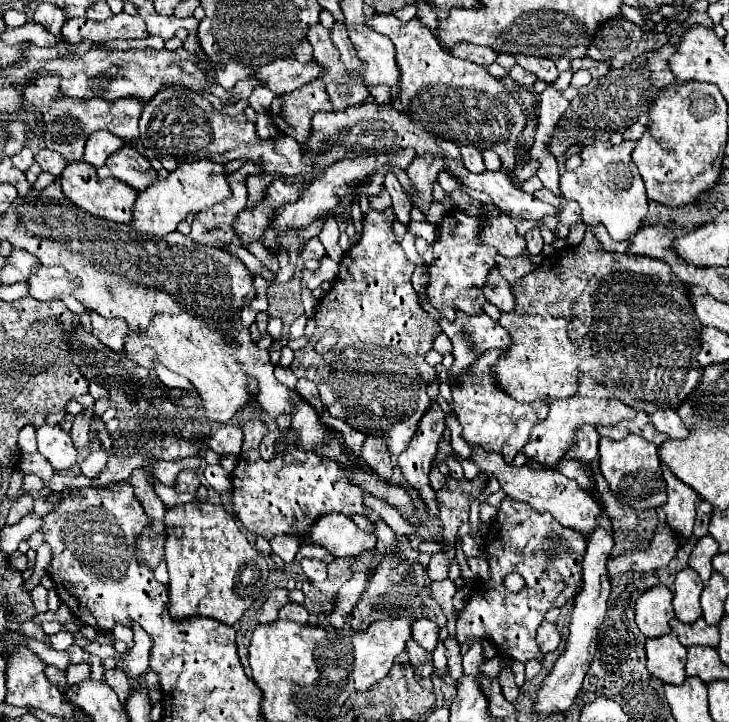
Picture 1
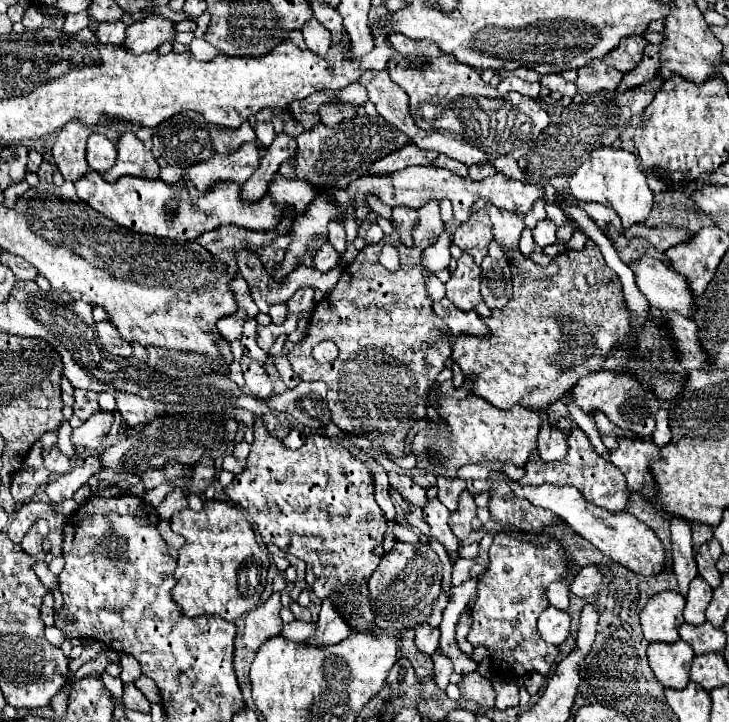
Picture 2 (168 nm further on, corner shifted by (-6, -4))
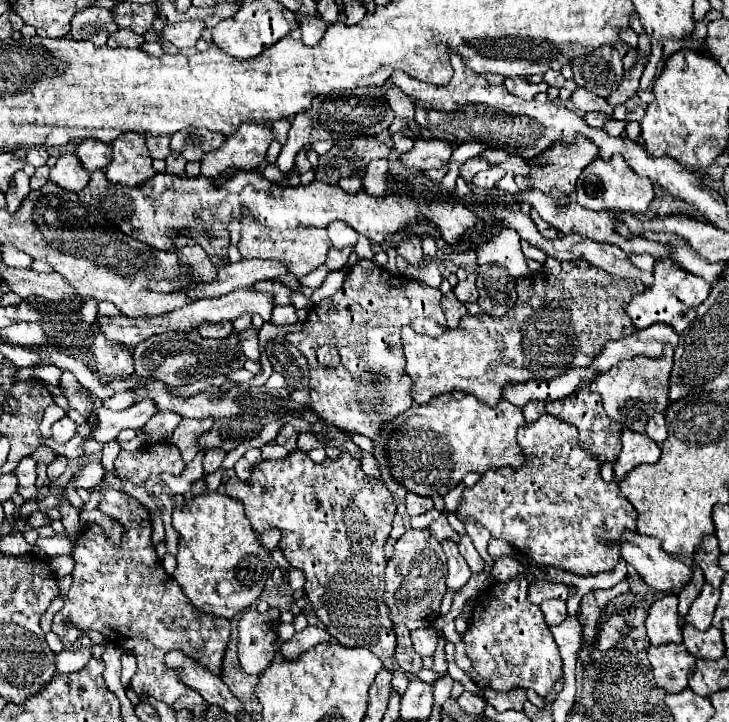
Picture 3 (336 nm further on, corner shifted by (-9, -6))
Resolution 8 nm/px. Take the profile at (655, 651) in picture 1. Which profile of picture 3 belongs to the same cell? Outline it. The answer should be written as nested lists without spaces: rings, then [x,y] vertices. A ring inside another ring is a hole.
[[[665,643],[659,647],[647,647],[647,657],[651,663],[651,673],[655,683],[667,693],[679,693],[687,689],[689,675],[695,667],[695,657],[685,649],[685,645]]]

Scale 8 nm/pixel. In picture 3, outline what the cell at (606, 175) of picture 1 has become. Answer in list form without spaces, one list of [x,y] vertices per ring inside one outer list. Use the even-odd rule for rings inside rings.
[[[615,155],[611,161],[595,159],[591,161],[577,179],[577,201],[585,209],[593,211],[617,211],[617,213],[645,213],[653,201],[653,185],[647,177],[639,177],[621,155]]]

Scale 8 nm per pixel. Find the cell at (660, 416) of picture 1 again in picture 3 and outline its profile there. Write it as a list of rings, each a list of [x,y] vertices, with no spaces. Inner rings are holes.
[[[663,413],[659,415],[653,415],[649,421],[647,421],[647,431],[645,435],[649,435],[657,445],[661,445],[665,439],[667,439],[667,431],[665,431],[665,419],[663,419]]]

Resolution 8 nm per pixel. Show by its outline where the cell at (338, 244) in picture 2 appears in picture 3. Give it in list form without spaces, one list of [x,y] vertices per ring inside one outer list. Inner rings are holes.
[[[331,223],[327,227],[327,233],[329,233],[329,239],[333,243],[335,249],[343,249],[343,247],[355,247],[357,245],[357,233],[347,227],[347,223]]]

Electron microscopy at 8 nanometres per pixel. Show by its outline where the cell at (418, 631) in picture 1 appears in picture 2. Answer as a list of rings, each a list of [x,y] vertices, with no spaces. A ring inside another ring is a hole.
[[[420,623],[416,625],[416,647],[426,653],[432,655],[438,649],[438,641],[440,641],[440,629],[430,627],[428,623]]]

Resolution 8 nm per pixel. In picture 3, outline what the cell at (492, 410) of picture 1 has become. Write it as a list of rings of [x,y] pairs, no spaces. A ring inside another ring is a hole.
[[[445,393],[385,423],[373,439],[373,457],[379,469],[387,471],[407,491],[421,497],[431,497],[431,491],[445,495],[467,473],[483,475],[491,467],[519,467],[523,453],[515,435],[523,425],[521,409],[507,401],[487,407],[471,395],[455,399],[451,393]]]

